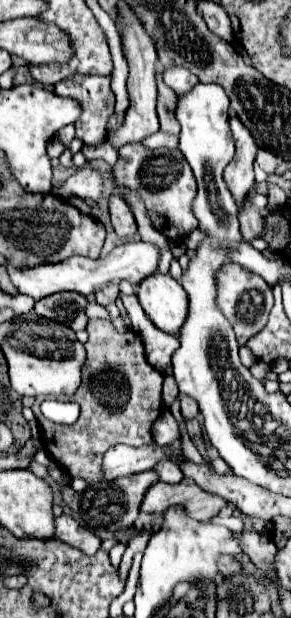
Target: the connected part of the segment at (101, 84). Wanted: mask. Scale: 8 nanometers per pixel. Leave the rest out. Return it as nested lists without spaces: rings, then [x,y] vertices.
[[[76,74],[54,86],[54,92],[60,96],[70,96],[80,104],[80,120],[76,120],[76,138],[84,144],[96,144],[106,138],[106,122],[114,112],[114,94],[110,90],[110,76],[82,76]]]

